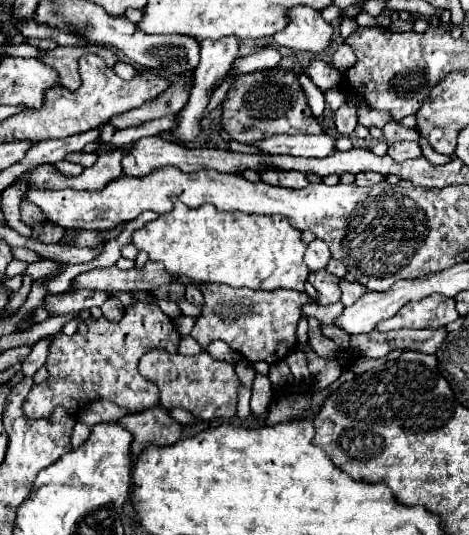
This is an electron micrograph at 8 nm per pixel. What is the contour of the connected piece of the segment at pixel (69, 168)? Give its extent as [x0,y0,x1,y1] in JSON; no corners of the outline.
[56,160,84,176]

